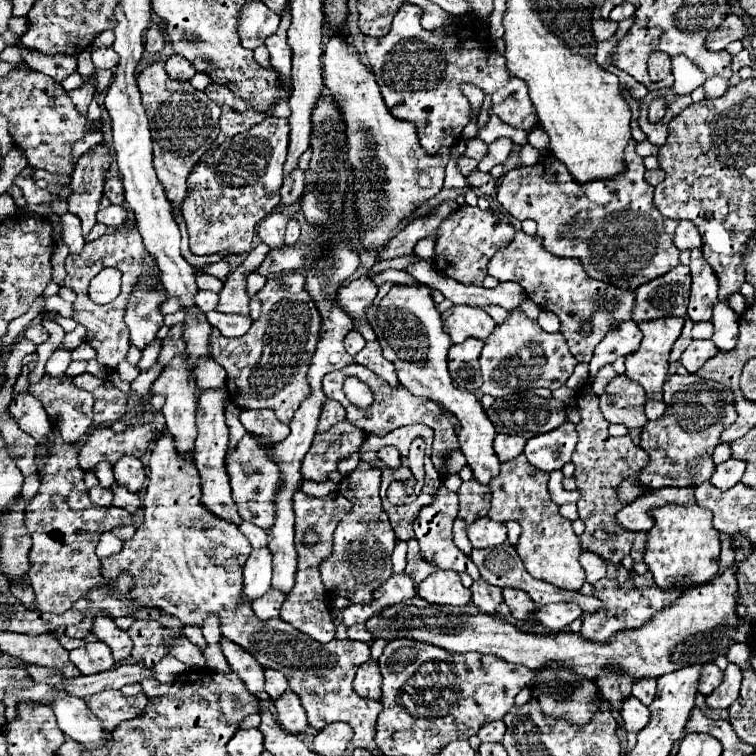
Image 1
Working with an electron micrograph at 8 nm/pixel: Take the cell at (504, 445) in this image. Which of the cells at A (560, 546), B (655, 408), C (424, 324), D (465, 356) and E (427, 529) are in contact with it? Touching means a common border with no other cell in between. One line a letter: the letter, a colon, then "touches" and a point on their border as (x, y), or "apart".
A: touches (512, 458)
B: apart
C: touches (494, 450)
D: apart
E: apart

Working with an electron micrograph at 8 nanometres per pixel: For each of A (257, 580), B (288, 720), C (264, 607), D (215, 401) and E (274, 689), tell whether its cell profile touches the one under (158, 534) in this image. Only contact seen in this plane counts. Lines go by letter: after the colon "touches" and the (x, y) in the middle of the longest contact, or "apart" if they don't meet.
A: touches (243, 579)
B: touches (301, 704)
C: touches (257, 616)
D: touches (201, 496)
E: touches (282, 673)

